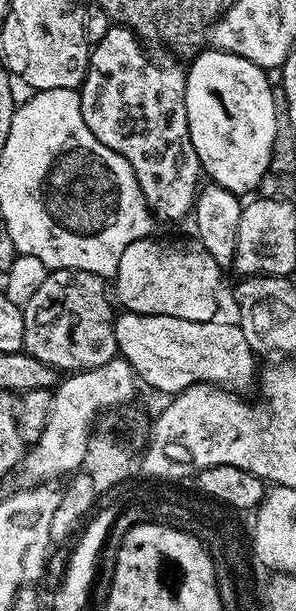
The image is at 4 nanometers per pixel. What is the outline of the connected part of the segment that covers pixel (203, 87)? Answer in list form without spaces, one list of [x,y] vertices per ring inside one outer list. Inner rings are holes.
[[[206,48],[197,54],[188,62],[187,72],[185,74],[185,106],[187,107],[187,119],[189,120],[189,134],[191,135],[191,143],[195,147],[195,155],[199,155],[199,163],[201,164],[204,176],[210,182],[219,187],[223,187],[227,191],[238,195],[246,195],[258,188],[263,179],[263,175],[269,170],[271,163],[271,151],[273,144],[277,138],[277,112],[275,111],[275,99],[273,98],[274,86],[269,85],[270,74],[266,70],[261,69],[255,63],[251,63],[247,59],[243,59],[234,53],[225,52],[224,48],[217,49]]]

